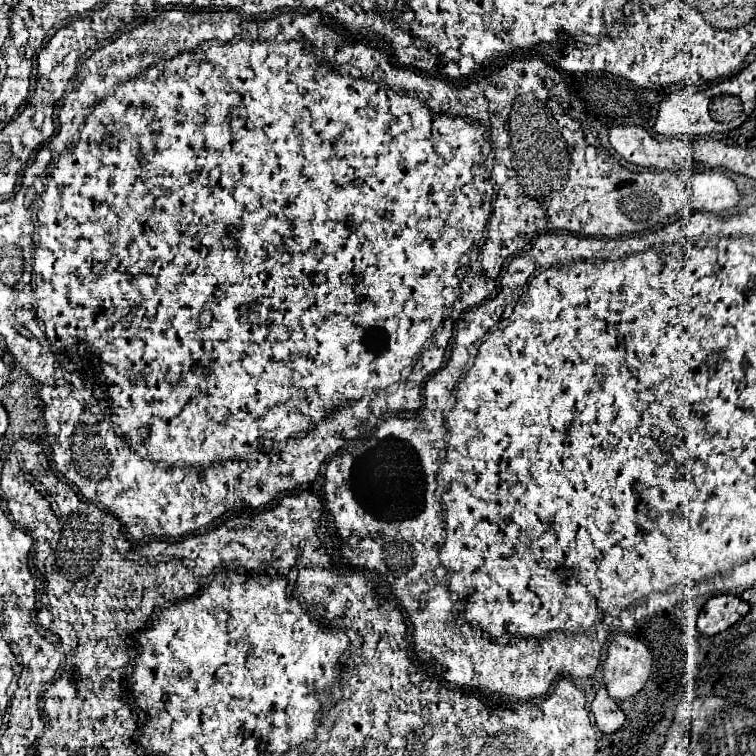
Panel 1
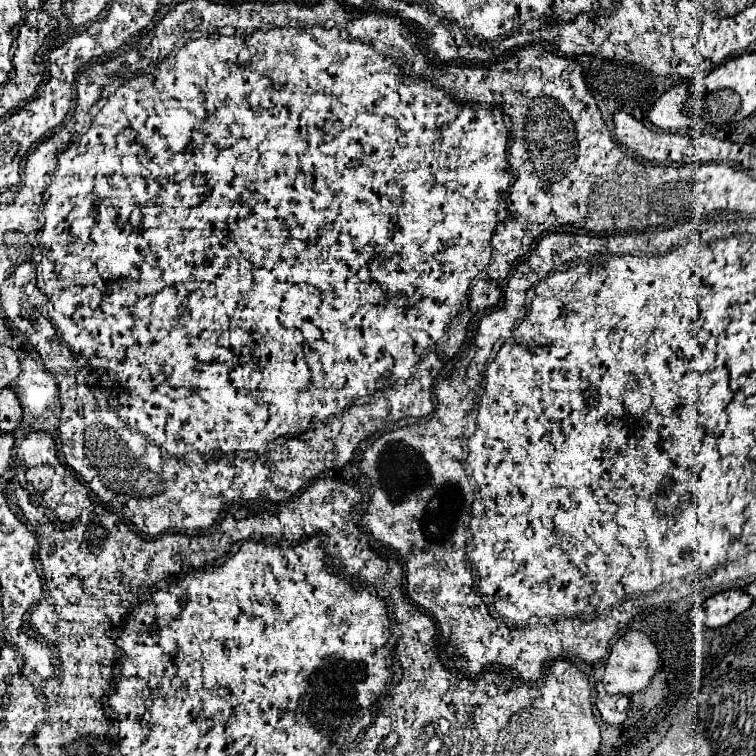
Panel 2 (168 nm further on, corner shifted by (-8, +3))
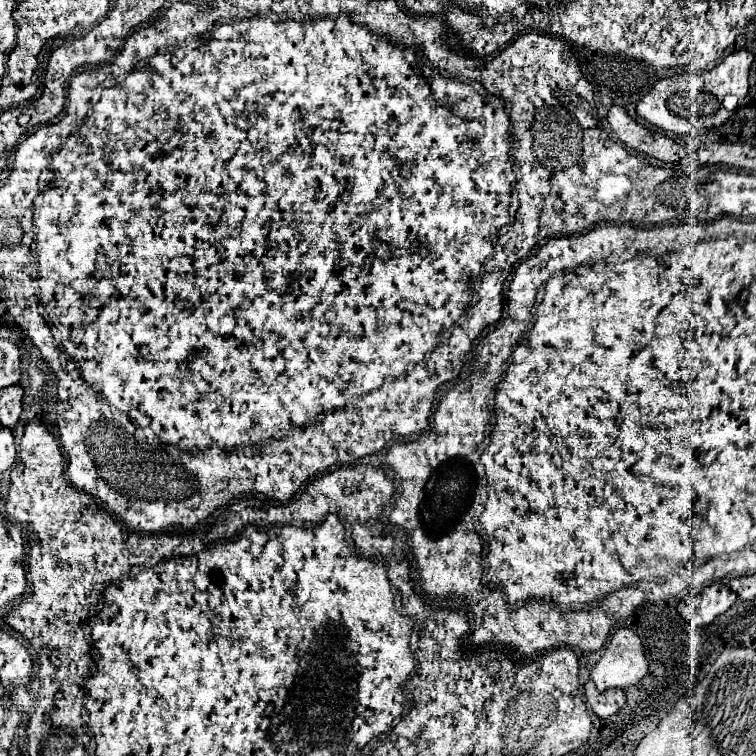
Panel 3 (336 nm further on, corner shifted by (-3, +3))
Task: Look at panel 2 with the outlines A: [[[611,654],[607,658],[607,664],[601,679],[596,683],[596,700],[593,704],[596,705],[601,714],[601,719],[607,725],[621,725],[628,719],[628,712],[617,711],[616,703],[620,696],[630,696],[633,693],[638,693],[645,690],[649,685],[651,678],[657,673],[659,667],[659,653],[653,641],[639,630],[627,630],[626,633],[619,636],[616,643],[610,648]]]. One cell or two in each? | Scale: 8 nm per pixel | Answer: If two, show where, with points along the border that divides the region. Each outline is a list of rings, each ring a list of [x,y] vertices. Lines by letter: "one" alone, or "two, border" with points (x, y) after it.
A: two, border (599, 680), (610, 694), (618, 693), (620, 695)

